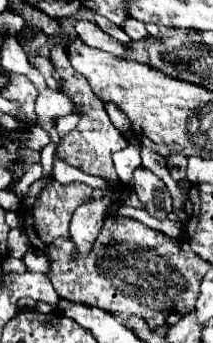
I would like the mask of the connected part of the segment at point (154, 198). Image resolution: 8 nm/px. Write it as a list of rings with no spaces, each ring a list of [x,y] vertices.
[[[144,167],[136,169],[134,191],[148,215],[162,221],[168,219],[168,215],[172,213],[172,197],[160,177],[156,177],[150,169],[144,169]]]

